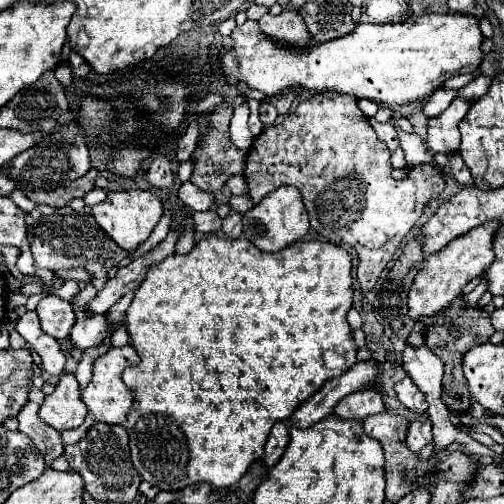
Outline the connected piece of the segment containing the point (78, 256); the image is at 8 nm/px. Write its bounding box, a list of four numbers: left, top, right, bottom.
[29,207,127,283]

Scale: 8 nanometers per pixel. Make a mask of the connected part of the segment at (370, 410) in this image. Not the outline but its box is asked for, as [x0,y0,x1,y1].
[335,391,385,419]

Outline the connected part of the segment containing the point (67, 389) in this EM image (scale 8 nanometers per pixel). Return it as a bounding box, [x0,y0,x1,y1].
[39,373,87,431]

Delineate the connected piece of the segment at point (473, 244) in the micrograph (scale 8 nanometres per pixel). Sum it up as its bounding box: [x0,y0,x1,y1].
[407,221,499,321]

